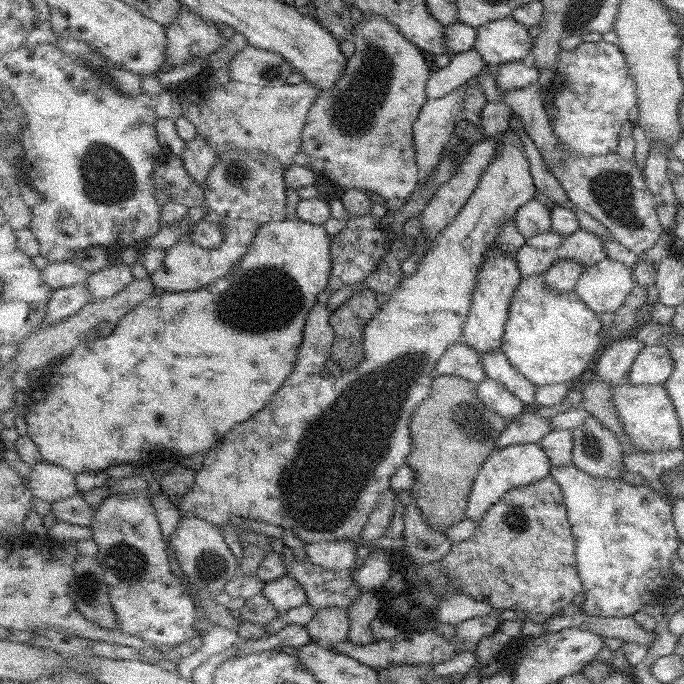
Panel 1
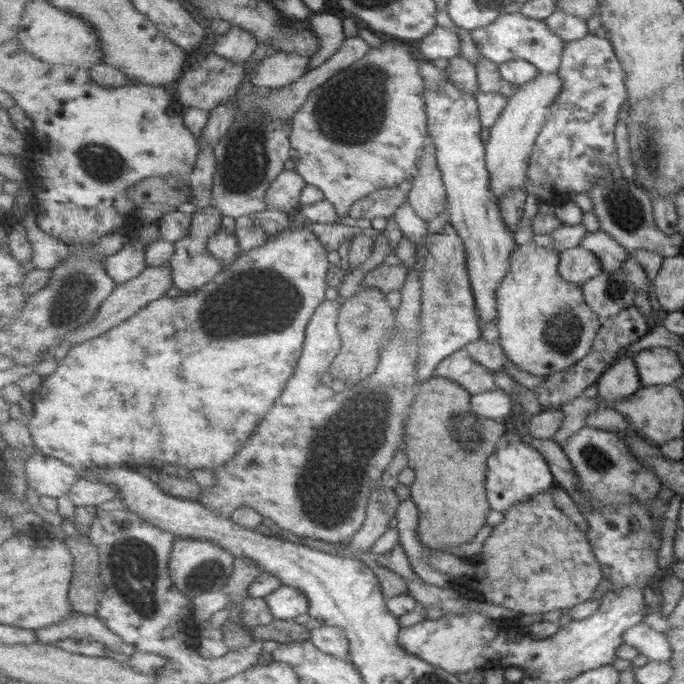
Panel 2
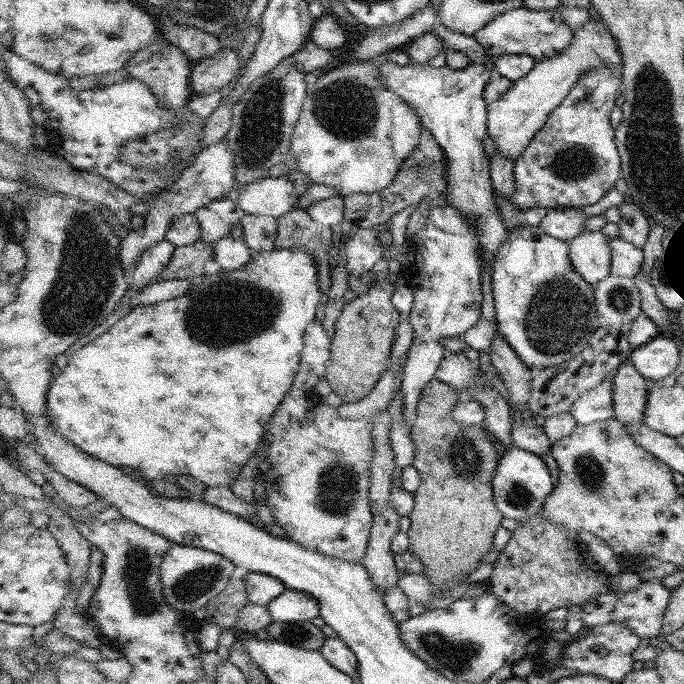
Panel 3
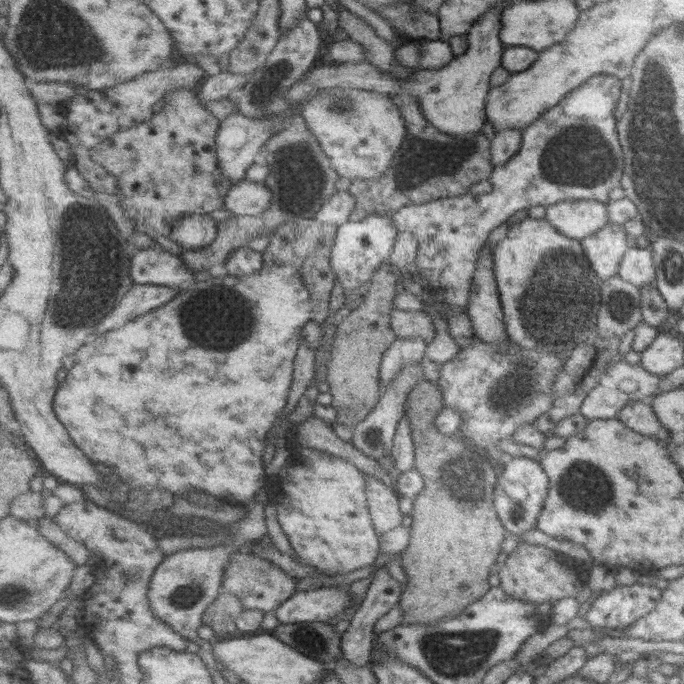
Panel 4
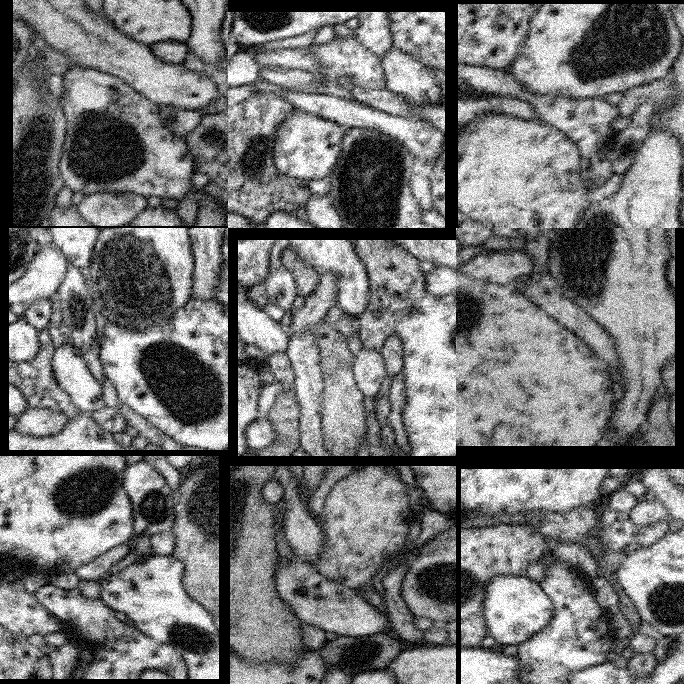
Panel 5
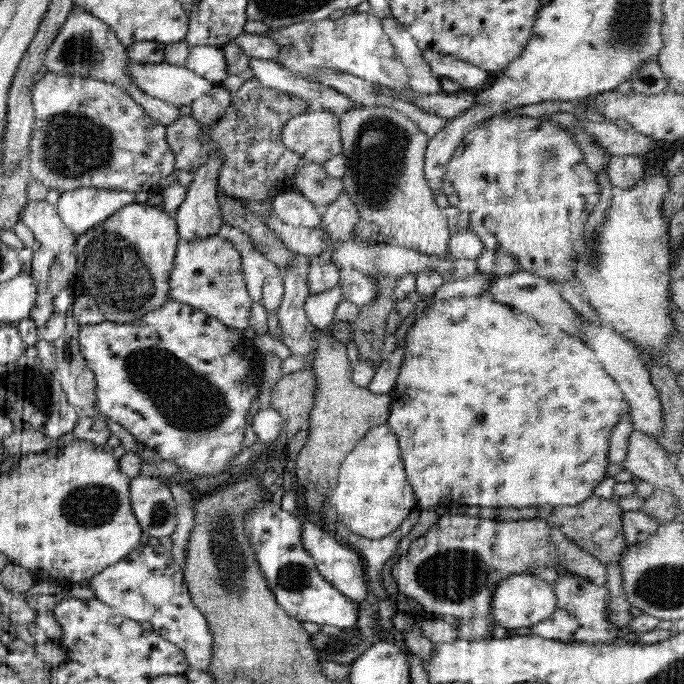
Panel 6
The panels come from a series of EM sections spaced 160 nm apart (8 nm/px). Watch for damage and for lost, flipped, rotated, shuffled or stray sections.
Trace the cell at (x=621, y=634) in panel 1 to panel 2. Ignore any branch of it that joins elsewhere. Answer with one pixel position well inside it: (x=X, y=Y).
(x=655, y=646)

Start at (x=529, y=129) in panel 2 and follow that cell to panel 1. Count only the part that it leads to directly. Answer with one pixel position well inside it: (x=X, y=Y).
(x=316, y=460)

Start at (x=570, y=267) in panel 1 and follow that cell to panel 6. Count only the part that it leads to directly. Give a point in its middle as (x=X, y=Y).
(x=51, y=233)

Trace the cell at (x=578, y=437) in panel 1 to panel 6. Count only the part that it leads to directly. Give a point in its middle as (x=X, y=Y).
(x=65, y=514)

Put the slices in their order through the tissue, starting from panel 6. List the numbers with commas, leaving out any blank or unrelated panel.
6, 5, 4, 3, 2, 1

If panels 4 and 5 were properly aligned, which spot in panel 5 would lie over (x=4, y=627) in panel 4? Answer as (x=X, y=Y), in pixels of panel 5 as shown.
(x=683, y=639)

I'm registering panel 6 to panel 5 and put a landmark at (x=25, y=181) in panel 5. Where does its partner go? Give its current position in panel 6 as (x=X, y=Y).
(x=13, y=183)

